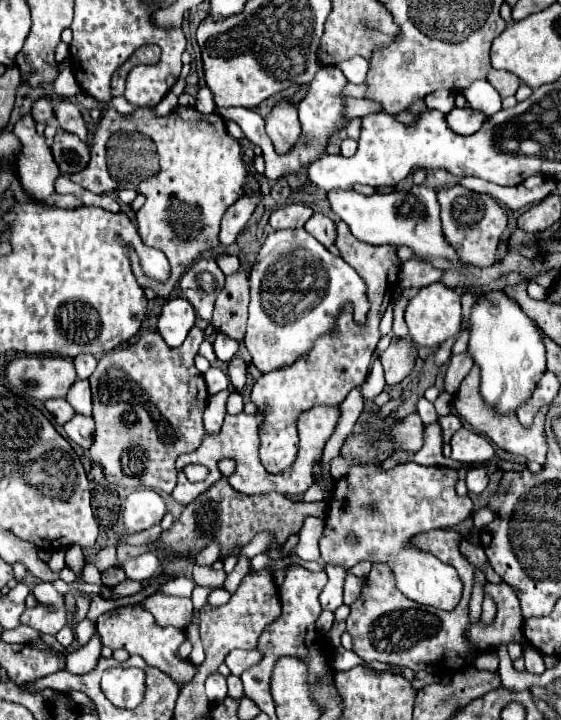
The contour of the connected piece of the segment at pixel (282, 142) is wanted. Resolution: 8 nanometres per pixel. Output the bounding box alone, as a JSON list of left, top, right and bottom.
[266,99,302,153]

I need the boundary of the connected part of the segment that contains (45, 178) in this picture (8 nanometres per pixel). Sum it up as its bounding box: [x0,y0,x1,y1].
[14,115,60,201]

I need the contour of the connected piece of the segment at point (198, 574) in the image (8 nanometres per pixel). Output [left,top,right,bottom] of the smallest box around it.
[194,565,226,587]

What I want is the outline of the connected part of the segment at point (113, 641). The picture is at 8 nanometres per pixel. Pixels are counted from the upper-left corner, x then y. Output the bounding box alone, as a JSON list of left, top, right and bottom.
[96,605,196,689]

